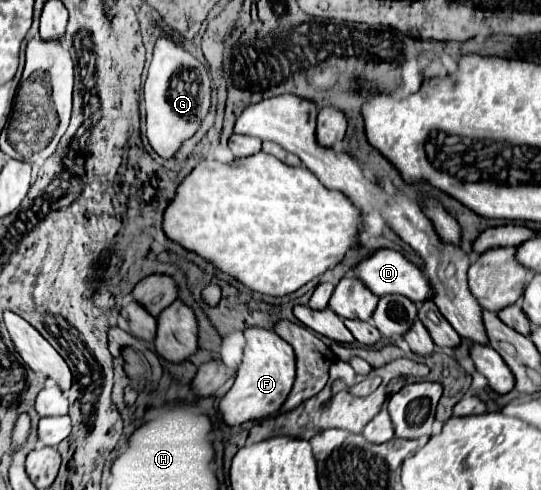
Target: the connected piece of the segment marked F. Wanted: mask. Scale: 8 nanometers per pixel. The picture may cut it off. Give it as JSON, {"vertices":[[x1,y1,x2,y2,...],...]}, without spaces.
{"vertices":[[247,328,245,338,245,356,239,364,235,384,219,404,223,420,229,426,277,414,295,380,295,352,283,338,279,338,279,334,265,328]]}

